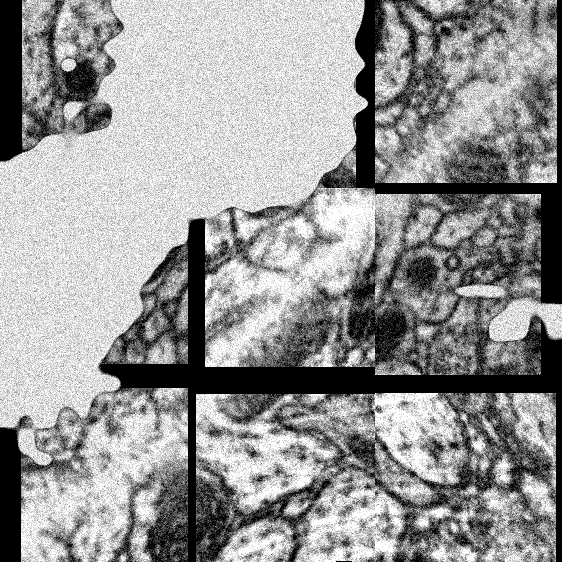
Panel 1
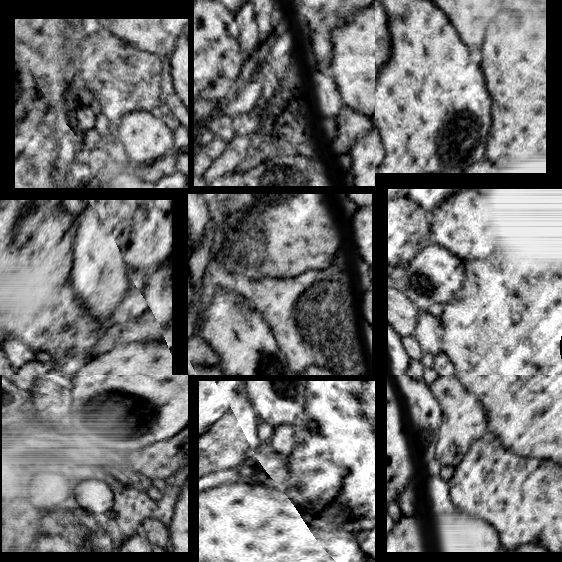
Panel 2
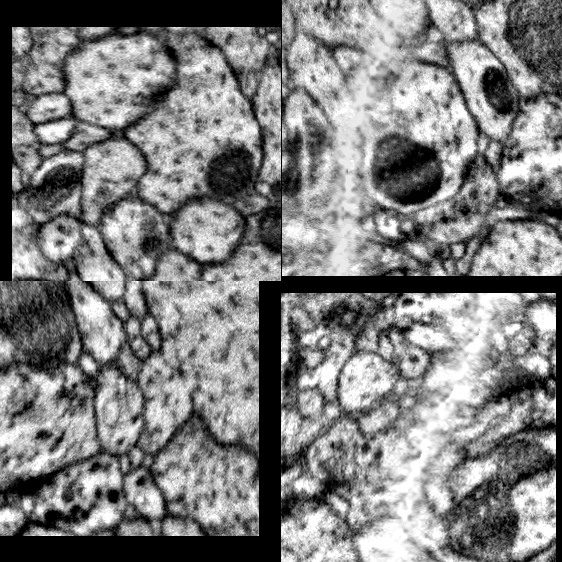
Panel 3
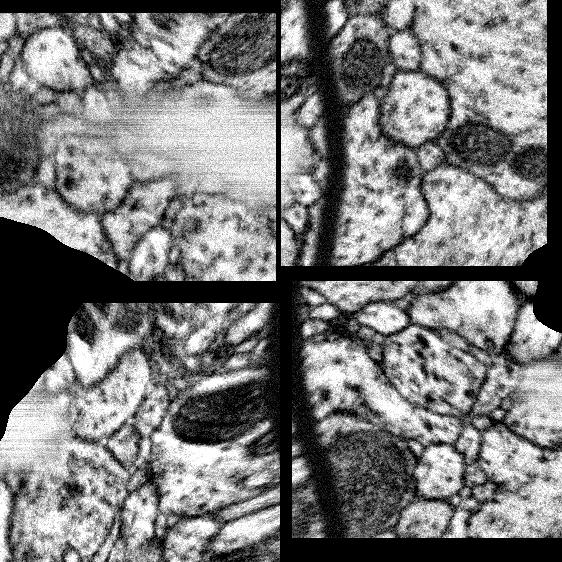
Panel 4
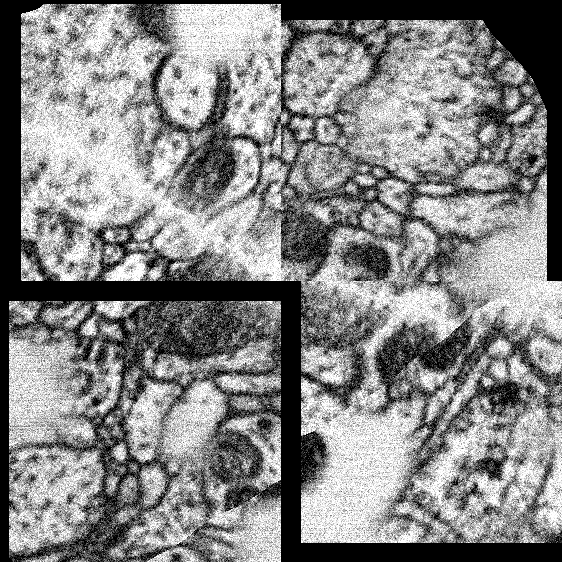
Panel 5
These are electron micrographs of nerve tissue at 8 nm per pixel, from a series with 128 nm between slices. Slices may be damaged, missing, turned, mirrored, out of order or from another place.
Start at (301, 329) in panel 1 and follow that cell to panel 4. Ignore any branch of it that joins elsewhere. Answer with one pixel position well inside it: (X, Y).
(343, 376)

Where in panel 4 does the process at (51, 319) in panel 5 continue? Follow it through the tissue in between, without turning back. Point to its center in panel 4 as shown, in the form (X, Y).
(468, 446)

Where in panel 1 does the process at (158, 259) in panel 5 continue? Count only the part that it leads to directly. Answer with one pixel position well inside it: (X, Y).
(229, 285)

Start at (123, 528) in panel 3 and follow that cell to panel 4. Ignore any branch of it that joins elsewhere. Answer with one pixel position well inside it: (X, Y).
(539, 331)

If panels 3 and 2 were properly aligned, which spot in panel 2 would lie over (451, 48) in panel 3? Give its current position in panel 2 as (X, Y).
(232, 340)

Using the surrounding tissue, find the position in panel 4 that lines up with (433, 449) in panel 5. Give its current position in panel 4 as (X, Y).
(109, 492)

